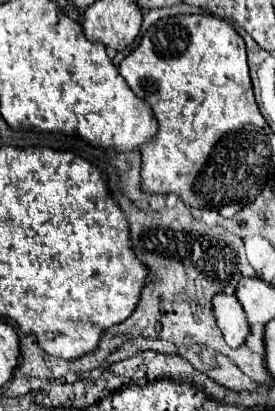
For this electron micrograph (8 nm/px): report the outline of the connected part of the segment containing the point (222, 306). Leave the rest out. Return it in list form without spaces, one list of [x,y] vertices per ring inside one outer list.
[[[236,294],[214,296],[214,314],[216,314],[218,326],[224,334],[226,344],[230,348],[242,346],[250,334],[250,324],[246,320],[246,314]]]

